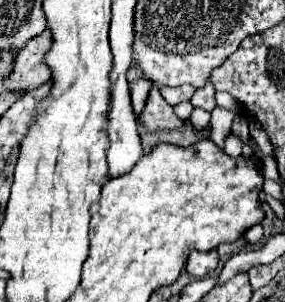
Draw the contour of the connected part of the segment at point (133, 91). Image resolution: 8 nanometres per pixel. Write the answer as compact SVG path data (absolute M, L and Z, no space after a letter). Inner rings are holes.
M132 68L132 70L128 72L130 98L132 98L132 108L134 108L136 114L142 112L144 102L146 102L146 98L148 98L148 90L150 90L150 86L152 86L146 78L142 78L142 76L138 76L138 74L140 74L140 70L136 70L136 68Z

